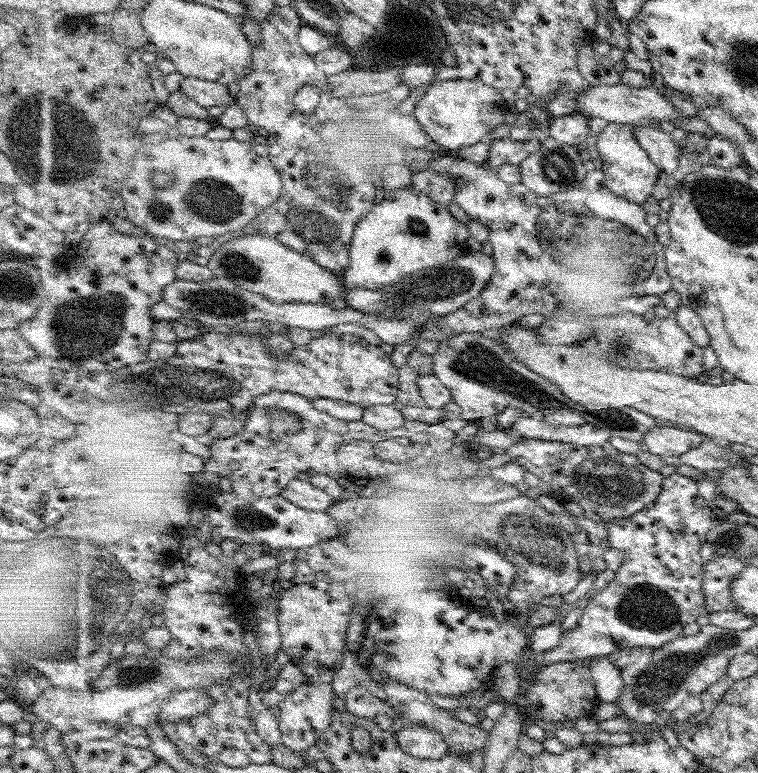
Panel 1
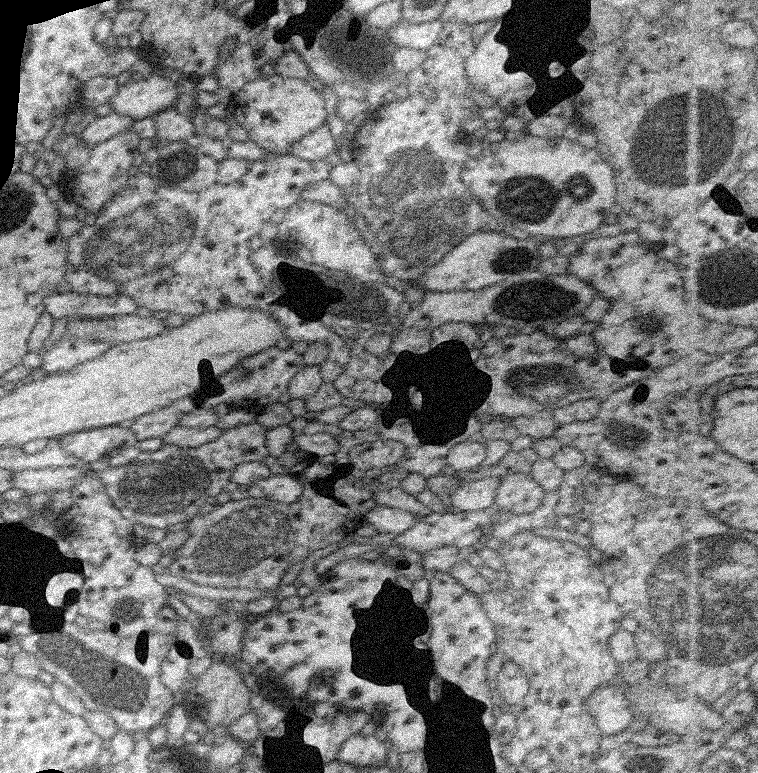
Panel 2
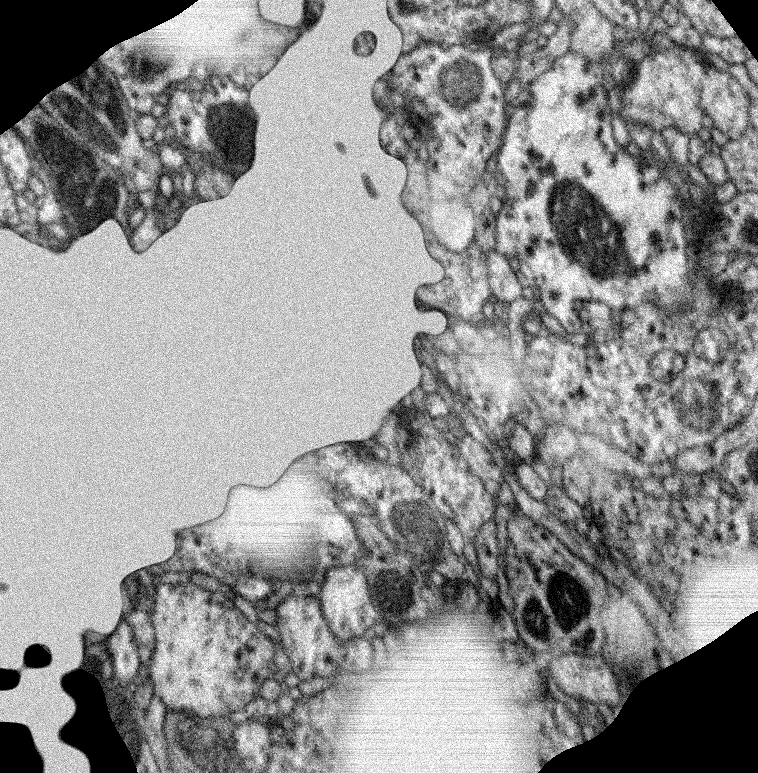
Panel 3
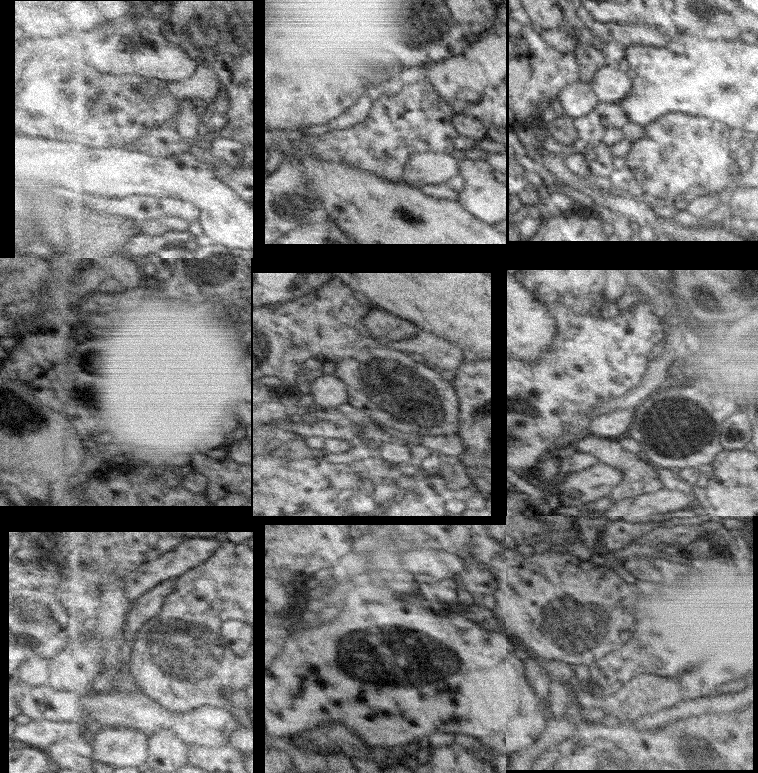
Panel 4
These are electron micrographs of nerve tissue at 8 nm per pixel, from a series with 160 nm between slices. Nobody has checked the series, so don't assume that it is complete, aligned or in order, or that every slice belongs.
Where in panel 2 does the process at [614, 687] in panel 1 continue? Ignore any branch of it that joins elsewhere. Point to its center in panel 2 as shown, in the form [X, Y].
[172, 674]

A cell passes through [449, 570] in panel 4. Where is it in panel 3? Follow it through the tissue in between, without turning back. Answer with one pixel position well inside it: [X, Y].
[505, 285]

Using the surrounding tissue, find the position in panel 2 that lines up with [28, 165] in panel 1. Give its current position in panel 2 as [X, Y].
[710, 163]

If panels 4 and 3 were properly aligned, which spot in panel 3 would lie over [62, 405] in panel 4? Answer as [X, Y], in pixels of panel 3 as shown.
[591, 622]

